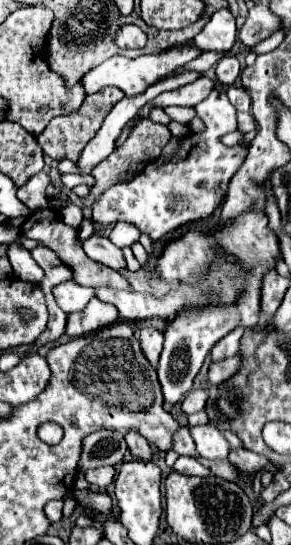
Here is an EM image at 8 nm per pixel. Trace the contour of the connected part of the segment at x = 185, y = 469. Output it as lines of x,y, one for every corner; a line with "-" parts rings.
179,456
179,460
175,462
175,466
173,466
175,470
179,470
179,472
183,472
183,474
187,474
187,476
201,476
201,478
207,478
211,472
209,472
209,468
205,468
203,464
199,464
195,458
191,458
191,456

